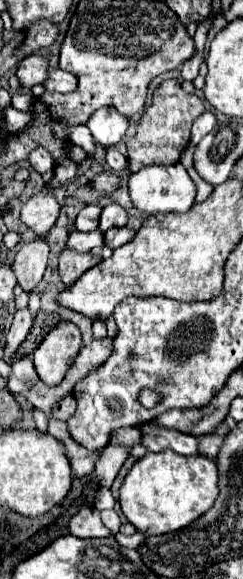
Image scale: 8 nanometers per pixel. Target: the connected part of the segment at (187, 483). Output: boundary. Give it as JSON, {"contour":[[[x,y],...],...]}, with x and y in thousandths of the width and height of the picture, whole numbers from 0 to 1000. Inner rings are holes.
{"contour":[[[708,777],[658,784],[601,781],[535,808],[494,839],[494,874],[568,919],[642,926],[741,915],[815,898],[881,874],[897,853],[897,805],[872,791],[840,784],[733,788]]]}

